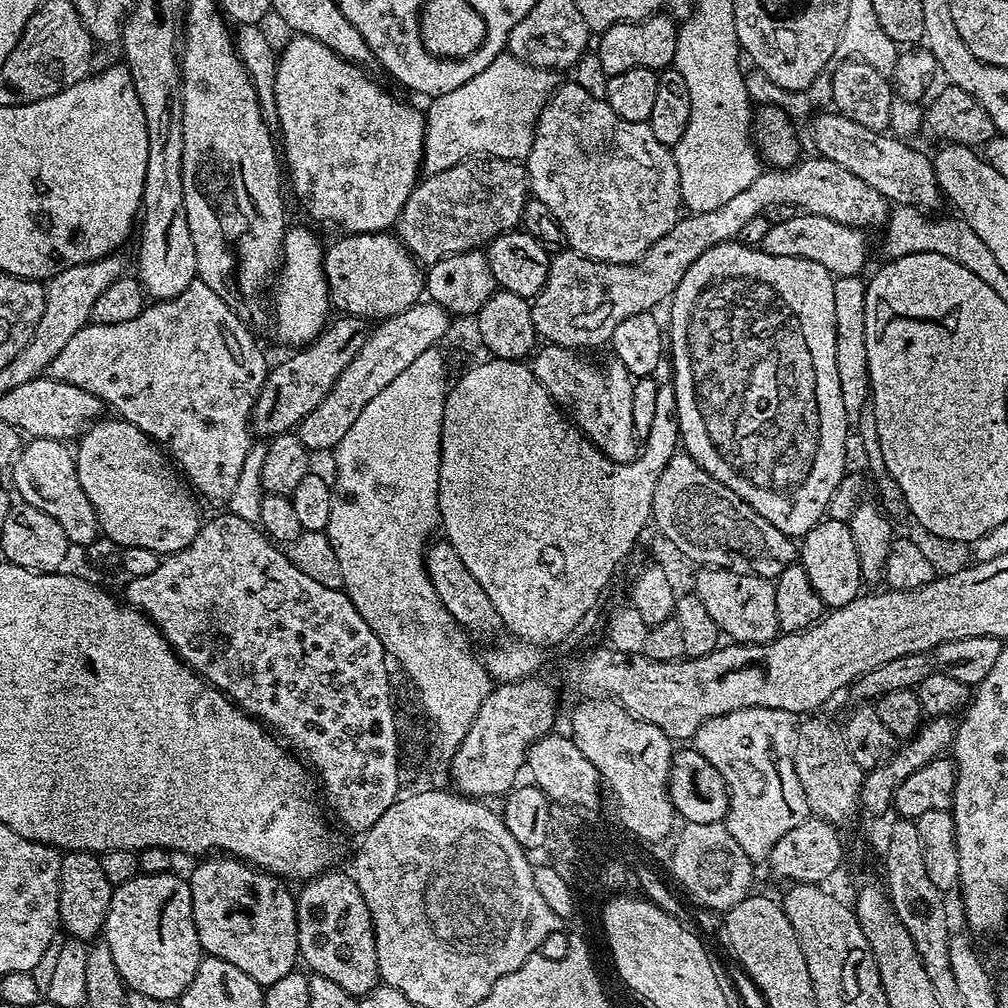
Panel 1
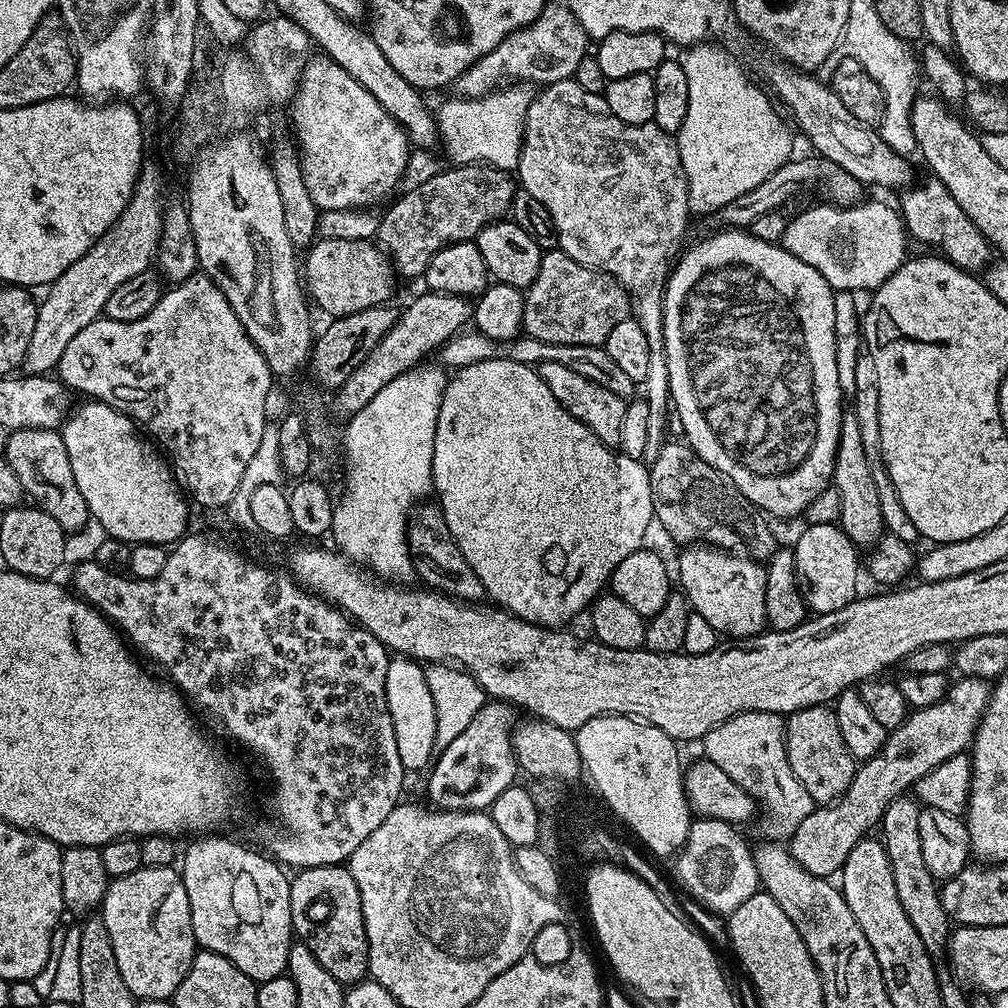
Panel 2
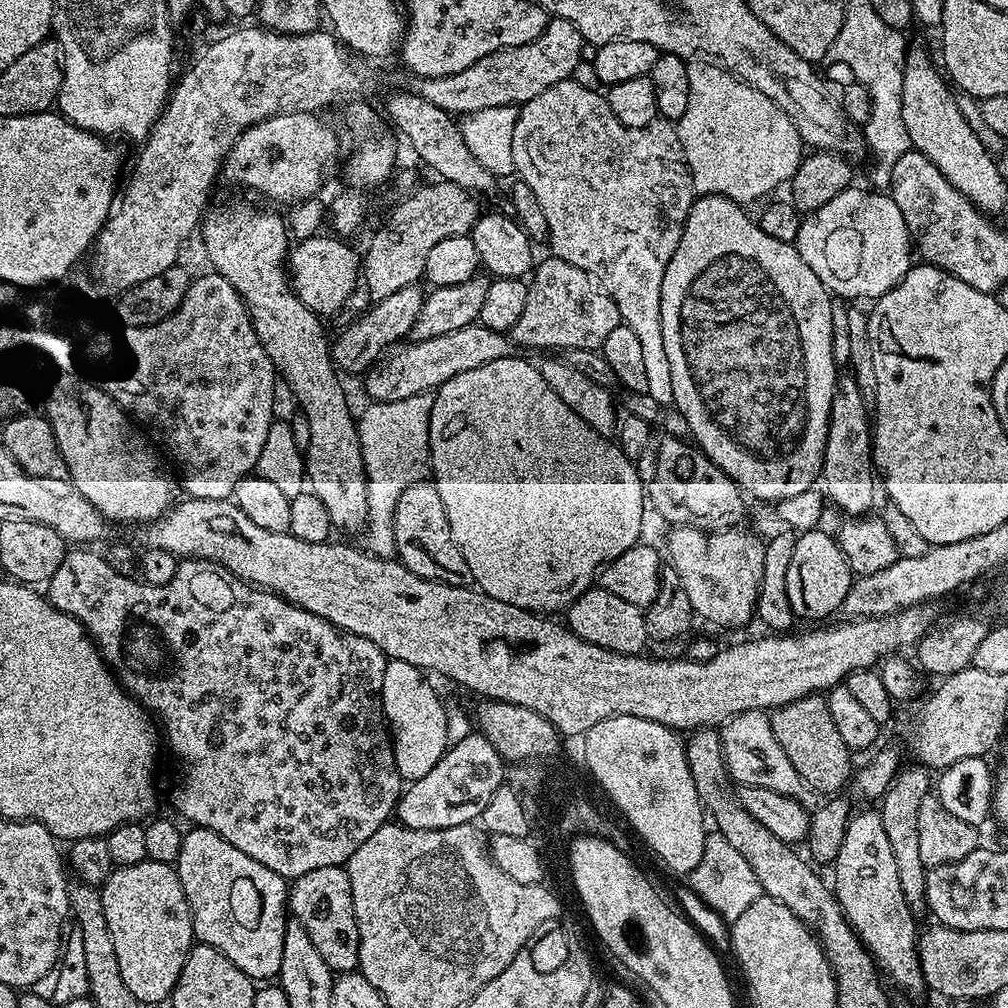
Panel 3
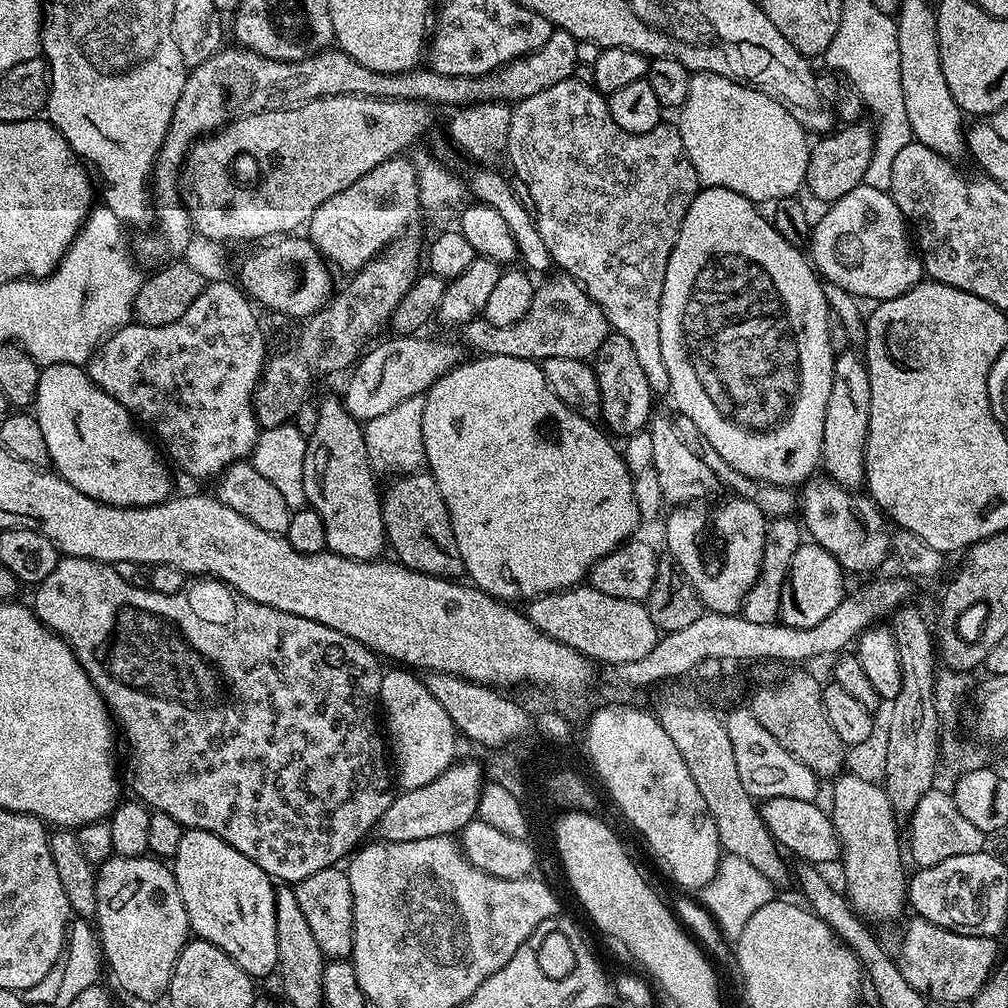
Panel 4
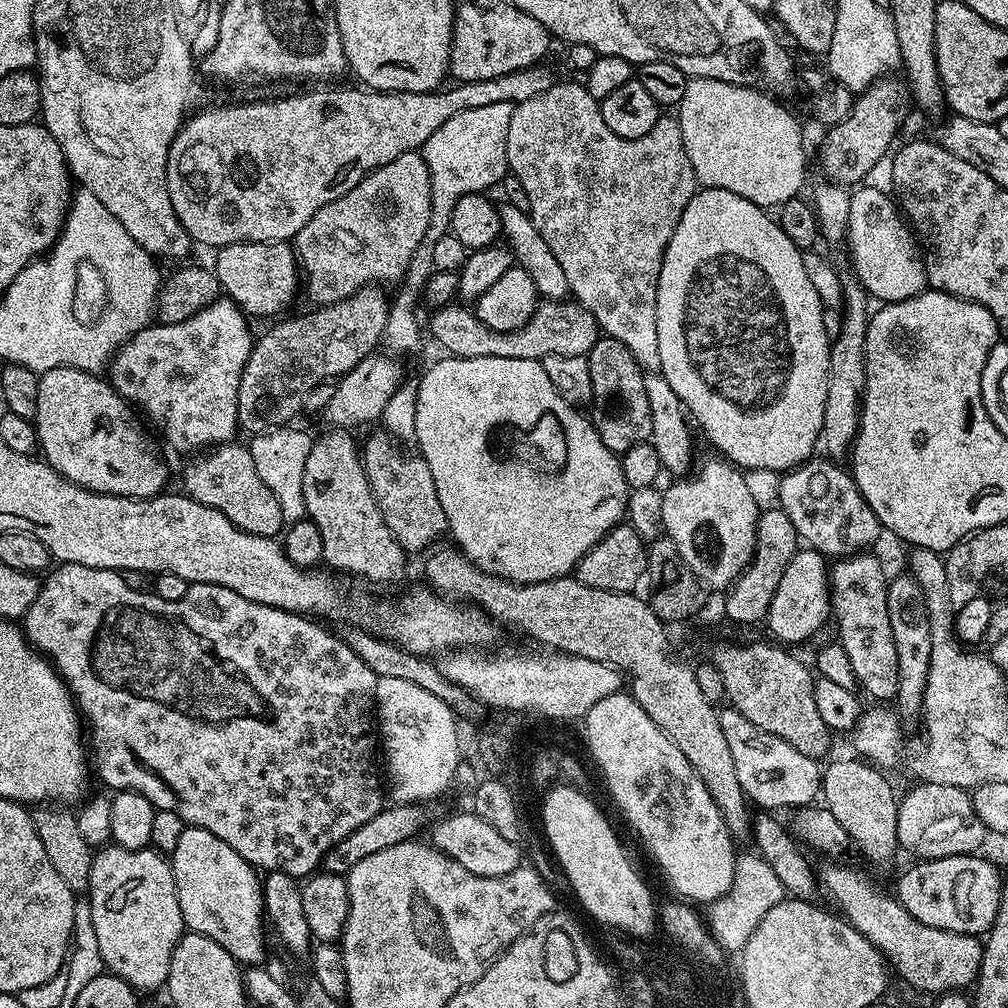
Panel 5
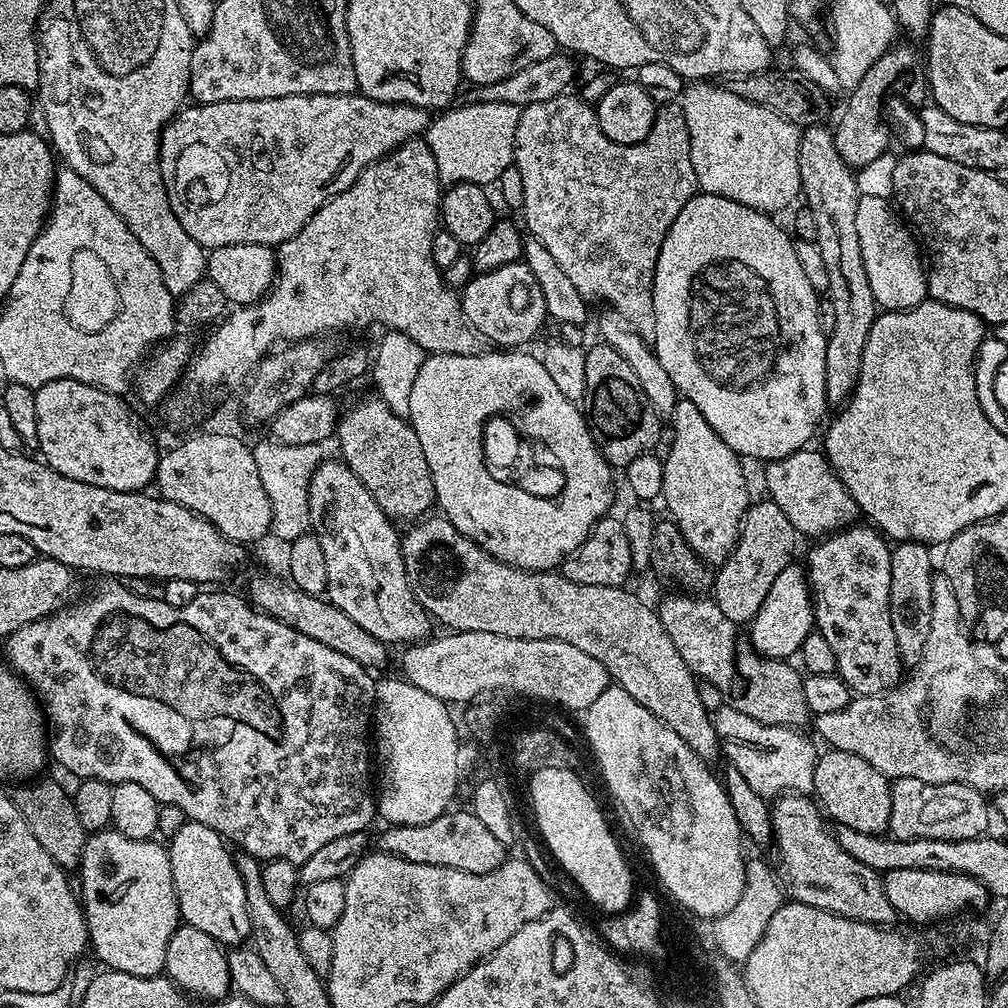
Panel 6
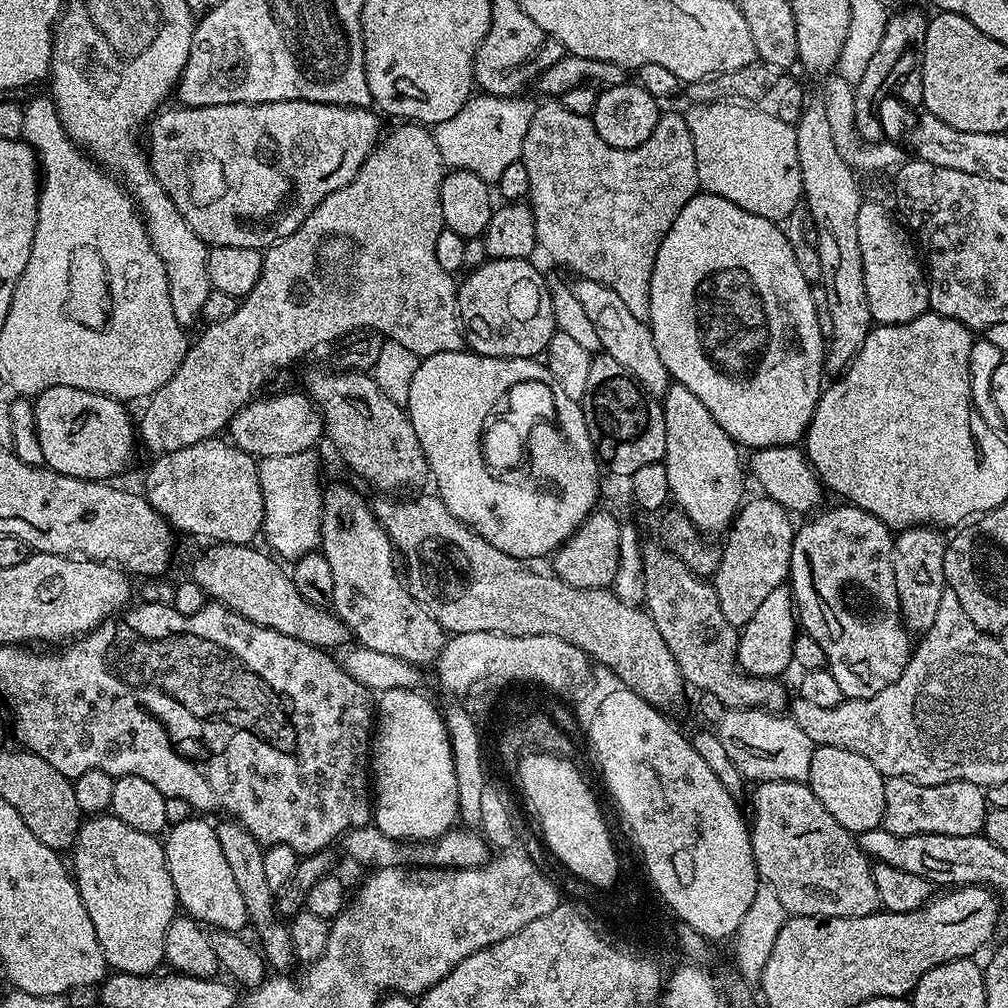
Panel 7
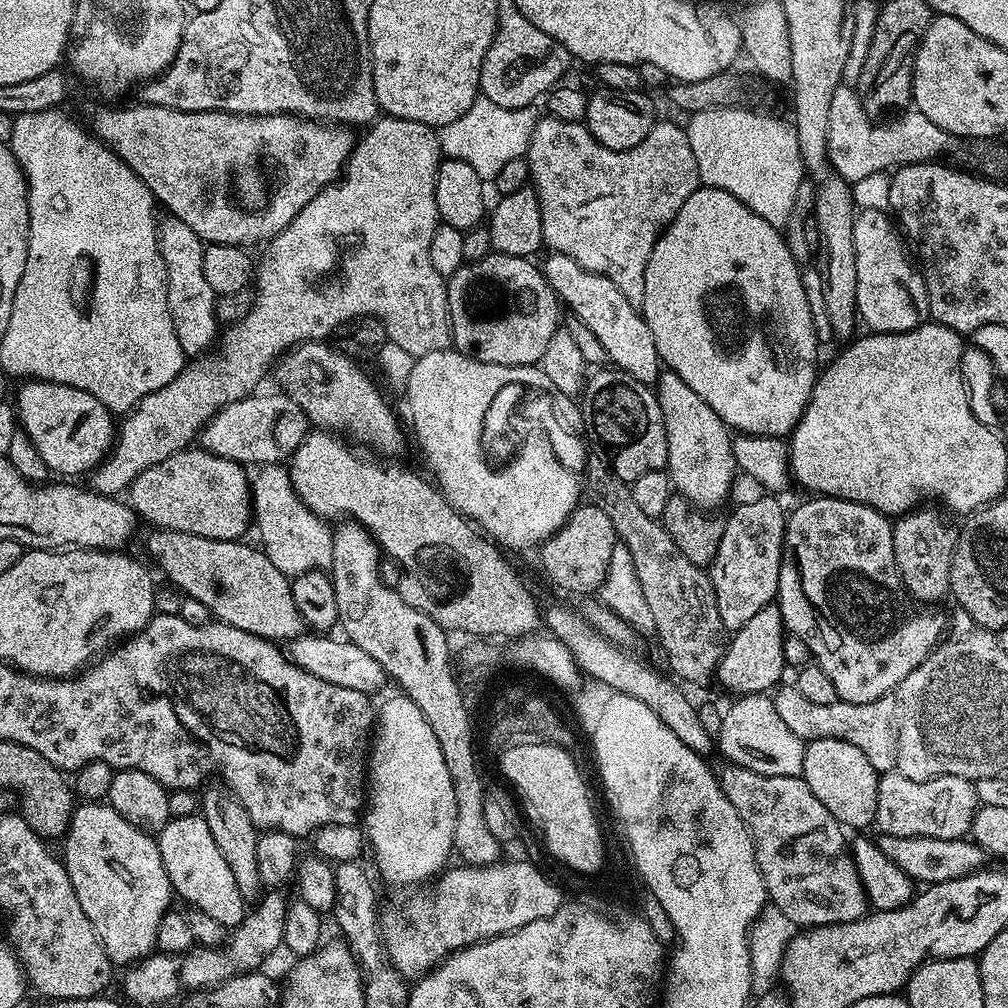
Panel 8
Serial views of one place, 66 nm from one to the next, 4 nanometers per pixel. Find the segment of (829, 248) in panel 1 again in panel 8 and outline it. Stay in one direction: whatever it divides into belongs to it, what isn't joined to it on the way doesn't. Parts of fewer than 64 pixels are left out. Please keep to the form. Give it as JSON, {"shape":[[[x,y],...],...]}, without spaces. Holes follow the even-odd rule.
{"shape":[[[862,210],[858,218],[860,283],[857,313],[872,332],[902,333],[929,319],[929,298],[923,271],[908,254],[899,227],[887,211]]]}

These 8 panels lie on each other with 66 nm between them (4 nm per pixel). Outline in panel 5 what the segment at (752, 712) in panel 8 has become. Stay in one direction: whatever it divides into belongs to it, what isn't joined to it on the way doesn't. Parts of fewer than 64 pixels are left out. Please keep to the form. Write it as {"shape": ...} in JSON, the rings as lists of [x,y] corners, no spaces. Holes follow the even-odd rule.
{"shape":[[[731,706],[719,709],[720,725],[726,743],[730,745],[730,754],[734,758],[734,770],[738,770],[738,782],[745,796],[760,810],[776,810],[789,808],[795,810],[811,805],[812,800],[822,792],[822,768],[813,757],[802,754],[790,746],[790,742],[782,742],[774,734],[766,730],[758,730],[754,722],[746,722],[742,714]]]}

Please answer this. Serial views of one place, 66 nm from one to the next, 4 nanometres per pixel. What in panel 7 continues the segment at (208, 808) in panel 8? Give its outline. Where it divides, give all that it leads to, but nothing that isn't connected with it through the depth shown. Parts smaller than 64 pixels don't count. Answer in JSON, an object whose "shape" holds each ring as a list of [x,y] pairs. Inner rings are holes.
{"shape":[[[224,818],[221,821],[221,824],[215,825],[218,846],[222,846],[222,854],[234,874],[234,883],[237,884],[238,890],[242,890],[242,898],[246,902],[248,911],[248,924],[252,926],[256,924],[257,937],[255,936],[255,939],[258,941],[258,947],[271,967],[273,964],[274,967],[280,968],[276,970],[288,970],[284,968],[294,964],[292,939],[288,933],[289,925],[283,919],[278,918],[274,889],[266,878],[262,863],[264,848],[250,834],[250,830],[243,828],[235,818]]]}

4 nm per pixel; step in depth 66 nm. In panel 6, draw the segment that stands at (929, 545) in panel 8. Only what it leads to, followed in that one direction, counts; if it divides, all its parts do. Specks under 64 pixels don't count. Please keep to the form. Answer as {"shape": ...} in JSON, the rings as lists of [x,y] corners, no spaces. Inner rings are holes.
{"shape":[[[912,540],[897,543],[892,548],[890,570],[890,622],[894,626],[894,638],[898,641],[900,663],[915,666],[926,654],[926,641],[930,635],[930,616],[934,607],[932,589],[932,556],[929,545],[915,544]]]}

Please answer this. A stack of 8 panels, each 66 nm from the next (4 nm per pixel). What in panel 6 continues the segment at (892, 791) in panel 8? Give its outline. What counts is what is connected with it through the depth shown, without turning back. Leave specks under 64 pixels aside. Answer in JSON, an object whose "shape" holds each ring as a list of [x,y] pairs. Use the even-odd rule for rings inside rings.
{"shape":[[[897,776],[890,787],[888,832],[897,840],[973,840],[989,831],[989,801],[968,784],[931,784]]]}

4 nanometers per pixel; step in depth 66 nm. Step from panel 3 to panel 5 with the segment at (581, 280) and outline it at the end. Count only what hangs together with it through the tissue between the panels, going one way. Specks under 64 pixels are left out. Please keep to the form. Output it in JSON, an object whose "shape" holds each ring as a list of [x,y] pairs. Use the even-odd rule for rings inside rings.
{"shape":[[[545,300],[537,303],[534,314],[526,326],[518,330],[503,332],[490,330],[476,316],[459,303],[453,302],[444,308],[437,308],[432,315],[432,336],[445,348],[449,357],[462,358],[526,358],[544,361],[547,356],[587,356],[598,338],[596,320],[582,305],[567,300]]]}

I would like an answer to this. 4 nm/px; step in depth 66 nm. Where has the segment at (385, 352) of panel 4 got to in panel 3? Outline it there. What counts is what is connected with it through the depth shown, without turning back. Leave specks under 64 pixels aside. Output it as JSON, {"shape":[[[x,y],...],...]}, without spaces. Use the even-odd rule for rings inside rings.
{"shape":[[[479,322],[462,326],[462,330],[450,330],[450,334],[442,334],[429,340],[408,342],[389,351],[367,373],[368,392],[372,395],[373,401],[382,404],[428,394],[440,388],[450,378],[454,378],[454,374],[466,374],[466,370],[478,370],[478,366],[486,366],[486,362],[516,356],[517,352],[517,345],[513,344],[505,333],[490,330]]]}

